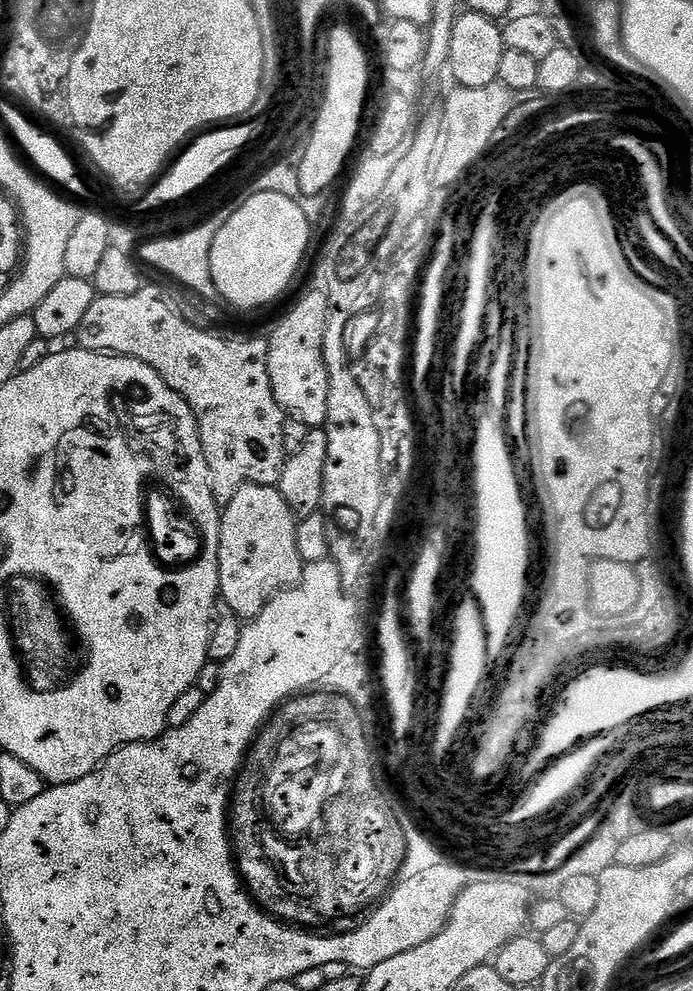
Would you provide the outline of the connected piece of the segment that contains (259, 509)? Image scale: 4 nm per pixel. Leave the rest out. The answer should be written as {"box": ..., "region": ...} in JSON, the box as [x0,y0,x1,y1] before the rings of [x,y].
{"box":[218,484,306,621],"region":[[[243,484],[223,505],[220,514],[218,538],[218,574],[220,575],[219,599],[224,600],[227,611],[239,616],[241,621],[255,620],[269,602],[286,588],[292,588],[304,576],[306,563],[298,552],[298,518],[286,506],[279,487],[271,484]]]}

